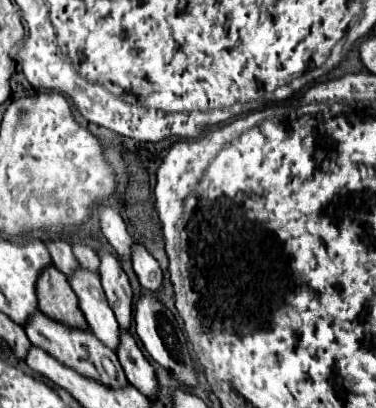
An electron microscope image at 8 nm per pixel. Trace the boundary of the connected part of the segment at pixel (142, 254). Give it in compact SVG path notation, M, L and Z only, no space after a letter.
M135 243L135 247L133 247L133 269L135 269L143 289L147 289L155 295L161 291L163 271L161 271L159 263L149 255L149 251L145 247L141 247L139 243Z

